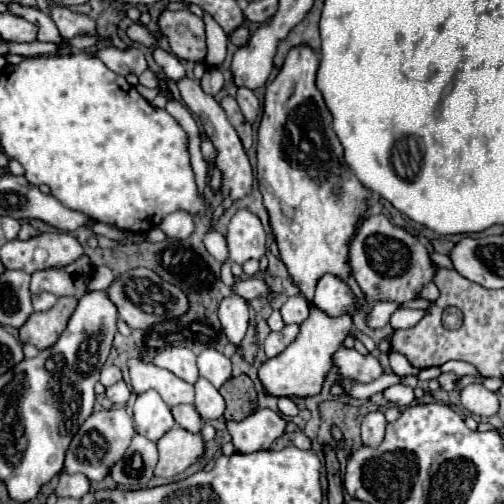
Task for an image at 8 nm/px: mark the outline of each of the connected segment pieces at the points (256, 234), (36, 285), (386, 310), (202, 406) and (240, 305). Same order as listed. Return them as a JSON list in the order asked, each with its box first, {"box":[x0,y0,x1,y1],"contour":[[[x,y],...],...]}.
[{"box":[226,208,266,264],"contour":[[[246,208],[238,210],[232,216],[226,240],[230,252],[228,258],[238,264],[244,264],[250,258],[260,260],[260,256],[264,256],[266,252],[266,232],[262,228],[262,222],[256,214],[252,214]]]},{"box":[30,256,92,296],"contour":[[[88,256],[70,264],[70,268],[56,268],[54,272],[34,272],[30,282],[30,292],[52,292],[56,296],[84,296],[92,264]]]},{"box":[366,302,400,328],"contour":[[[378,302],[378,304],[374,304],[374,308],[370,310],[366,320],[372,328],[384,328],[388,324],[392,312],[398,308],[400,308],[400,304],[396,304],[396,302]]]},{"box":[194,378,226,420],"contour":[[[202,378],[196,380],[194,390],[196,390],[194,406],[196,406],[198,414],[200,414],[204,420],[222,418],[226,404],[224,404],[220,392],[218,392],[218,390],[208,382],[208,380],[202,380]]]},{"box":[218,296,250,346],"contour":[[[228,296],[220,302],[218,308],[218,316],[222,322],[222,328],[228,336],[228,340],[236,346],[240,344],[240,340],[244,338],[246,330],[248,330],[248,322],[250,322],[250,310],[248,310],[248,302],[242,296]]]}]

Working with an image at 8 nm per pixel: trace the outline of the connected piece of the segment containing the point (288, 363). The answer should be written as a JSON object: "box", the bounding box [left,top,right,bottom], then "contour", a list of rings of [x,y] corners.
{"box":[258,312,350,398],"contour":[[[310,312],[310,316],[300,324],[300,334],[286,348],[286,352],[280,352],[258,368],[258,378],[264,386],[264,392],[276,398],[306,398],[318,394],[322,390],[324,378],[330,372],[330,352],[342,346],[342,340],[350,334],[350,328],[350,316],[342,316],[342,320],[330,320],[330,316],[322,316],[322,312]]]}

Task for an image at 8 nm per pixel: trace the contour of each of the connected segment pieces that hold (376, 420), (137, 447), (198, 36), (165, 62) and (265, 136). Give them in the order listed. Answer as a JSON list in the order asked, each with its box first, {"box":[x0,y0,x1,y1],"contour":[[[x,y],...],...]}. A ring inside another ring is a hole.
[{"box":[362,410,388,446],"contour":[[[380,410],[366,414],[362,420],[362,442],[366,446],[378,446],[384,440],[386,424],[388,422]]]},{"box":[110,434,158,488],"contour":[[[136,434],[122,460],[118,460],[112,466],[110,476],[116,484],[124,488],[146,488],[146,484],[154,476],[152,472],[156,462],[158,462],[156,444]]]},{"box":[160,10,206,62],"contour":[[[188,10],[178,12],[162,12],[160,30],[170,42],[172,52],[180,60],[198,62],[206,56],[206,38],[204,38],[204,22]]]},{"box":[154,48,186,82],"contour":[[[154,48],[154,60],[162,66],[164,74],[168,76],[168,80],[178,82],[178,80],[182,80],[182,78],[186,76],[186,70],[184,70],[184,66],[180,64],[180,60],[178,60],[176,56],[164,52],[162,48]]]},{"box":[256,44,368,296],"contour":[[[306,44],[294,46],[288,52],[278,76],[266,86],[264,114],[258,128],[256,176],[260,182],[260,192],[264,196],[270,226],[278,242],[280,258],[284,260],[290,278],[298,284],[304,296],[310,296],[310,292],[314,292],[314,284],[326,272],[334,272],[334,276],[342,276],[342,280],[348,280],[348,238],[354,234],[354,226],[364,214],[364,202],[368,198],[368,190],[344,164],[342,144],[332,130],[332,114],[326,108],[320,90],[316,88],[318,64],[318,54]]]}]

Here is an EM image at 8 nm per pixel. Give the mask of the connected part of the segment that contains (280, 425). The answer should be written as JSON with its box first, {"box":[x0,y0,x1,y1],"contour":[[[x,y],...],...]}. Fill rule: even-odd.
{"box":[226,410,286,454],"contour":[[[258,410],[242,422],[226,422],[232,434],[232,444],[236,452],[248,454],[258,450],[268,450],[270,444],[284,434],[286,420],[272,410]]]}

